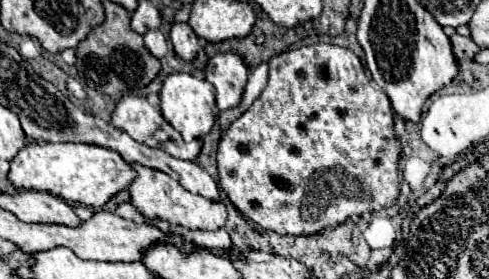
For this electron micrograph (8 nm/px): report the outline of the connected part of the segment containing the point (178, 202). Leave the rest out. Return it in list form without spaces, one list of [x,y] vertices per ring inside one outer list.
[[[133,165],[137,171],[137,179],[131,183],[131,203],[147,217],[159,217],[175,225],[183,225],[189,229],[221,229],[227,221],[227,207],[219,201],[209,201],[199,193],[189,193],[175,179],[165,175],[163,171],[155,171],[143,165]]]

